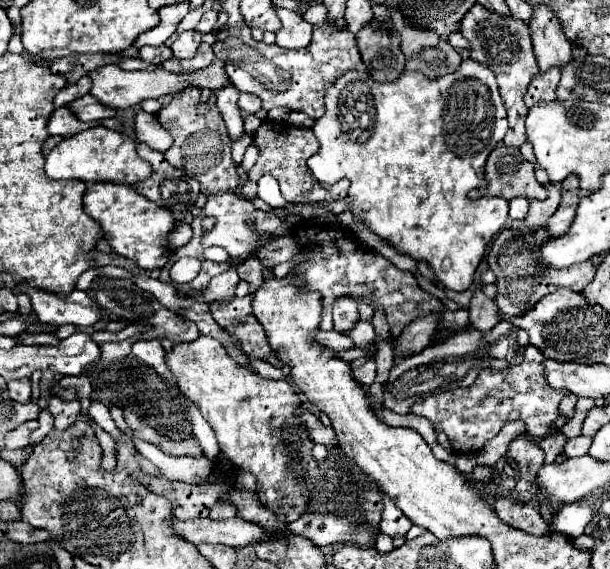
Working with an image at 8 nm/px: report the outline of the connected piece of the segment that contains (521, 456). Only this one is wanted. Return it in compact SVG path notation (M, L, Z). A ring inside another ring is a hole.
M524 432L518 438L514 438L508 446L508 456L516 462L518 470L520 470L520 480L516 484L516 492L518 498L522 502L530 502L534 498L532 494L532 474L536 474L536 470L544 464L544 452L542 448L528 438L530 434Z

